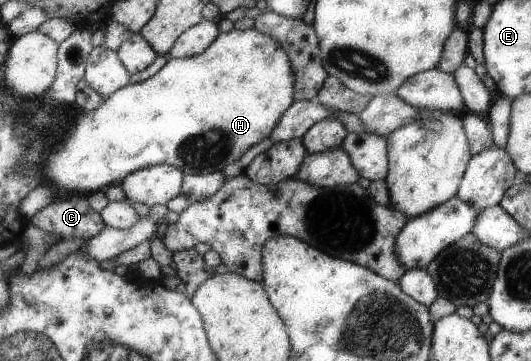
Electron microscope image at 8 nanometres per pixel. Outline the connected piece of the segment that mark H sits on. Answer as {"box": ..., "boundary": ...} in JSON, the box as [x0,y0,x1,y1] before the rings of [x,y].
{"box":[43,28,296,196],"boundary":[[[249,28],[245,31],[230,29],[220,33],[218,38],[202,54],[186,58],[170,59],[164,68],[161,68],[154,76],[139,83],[130,83],[120,90],[112,93],[106,100],[92,112],[80,112],[71,120],[71,126],[65,129],[59,142],[56,152],[52,152],[45,159],[43,173],[47,185],[51,186],[62,196],[72,196],[74,194],[86,194],[98,192],[100,189],[106,190],[112,184],[121,182],[132,172],[153,167],[156,165],[169,164],[179,168],[185,175],[204,175],[222,171],[226,166],[238,162],[254,144],[270,138],[274,128],[279,124],[284,112],[295,102],[296,78],[294,69],[291,67],[291,60],[284,48],[275,42],[272,35],[268,36],[265,32],[260,32],[257,28]]]}

